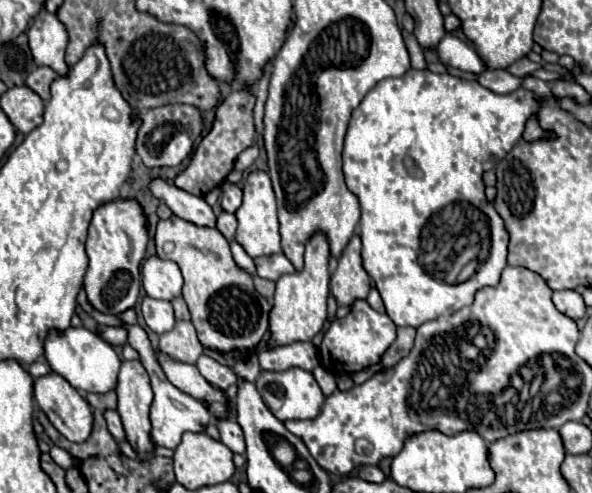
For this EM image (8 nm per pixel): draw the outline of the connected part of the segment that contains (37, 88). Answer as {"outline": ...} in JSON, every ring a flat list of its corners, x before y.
{"outline":[[42,66,42,68,36,68,34,72,28,74,26,86,30,90,34,90,44,102,48,102,50,100,50,84,52,84,54,78,56,78,56,72,52,68]]}

